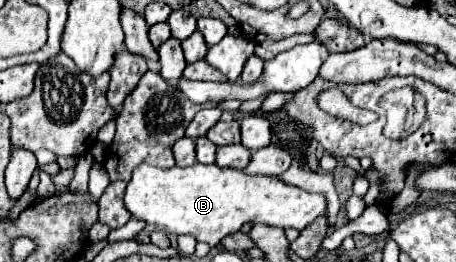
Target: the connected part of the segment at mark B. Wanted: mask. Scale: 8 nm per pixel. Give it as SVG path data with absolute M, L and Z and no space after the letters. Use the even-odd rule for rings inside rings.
M141 164L133 170L133 176L125 190L125 206L135 216L145 220L147 224L159 226L159 230L169 234L191 234L197 242L205 242L209 246L217 246L221 238L235 234L243 228L243 224L267 224L279 228L307 228L317 216L327 210L327 202L321 194L309 194L297 186L285 184L279 178L271 176L249 176L237 168L219 168L217 164L193 164L189 168L155 168L149 164Z

